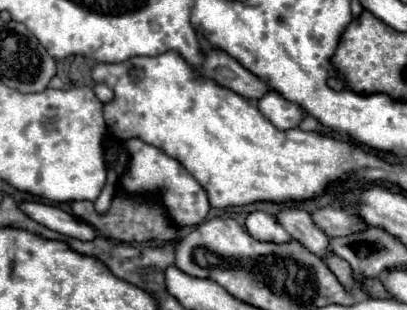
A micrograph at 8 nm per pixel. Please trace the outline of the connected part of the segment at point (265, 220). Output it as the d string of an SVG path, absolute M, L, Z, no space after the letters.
M251 212L245 222L247 232L255 240L267 240L267 242L287 242L291 236L283 230L283 226L267 212Z

